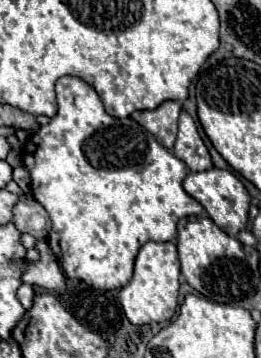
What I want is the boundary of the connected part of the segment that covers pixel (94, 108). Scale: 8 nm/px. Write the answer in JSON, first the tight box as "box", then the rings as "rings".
{"box":[23,77,205,291],"rings":[[[61,77],[55,83],[55,93],[57,93],[57,105],[59,111],[55,117],[51,117],[51,121],[43,127],[39,127],[39,131],[35,135],[31,135],[31,139],[25,143],[23,149],[23,165],[29,171],[31,177],[31,191],[33,197],[45,207],[45,211],[49,213],[51,219],[51,231],[49,231],[49,247],[55,253],[63,273],[73,279],[73,281],[81,281],[91,289],[97,291],[111,291],[111,289],[121,289],[129,283],[131,275],[133,275],[133,261],[137,257],[137,251],[143,243],[147,241],[171,241],[177,237],[177,221],[181,217],[191,217],[191,215],[205,215],[205,209],[199,201],[195,201],[191,195],[185,193],[185,189],[181,187],[185,175],[187,175],[187,167],[181,159],[177,159],[169,149],[165,149],[161,143],[157,143],[157,139],[153,135],[149,135],[149,131],[145,127],[141,127],[137,121],[133,119],[125,119],[119,121],[117,117],[111,117],[105,113],[103,103],[99,99],[99,95],[95,93],[95,89],[91,85],[87,85],[83,79],[79,77]]]}

